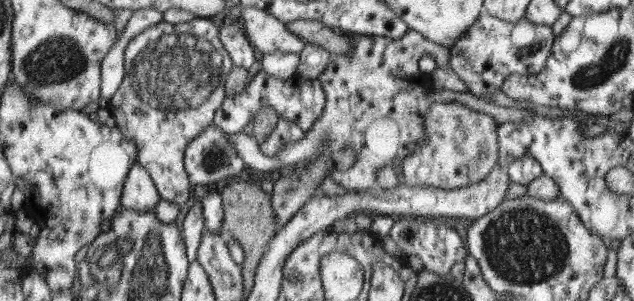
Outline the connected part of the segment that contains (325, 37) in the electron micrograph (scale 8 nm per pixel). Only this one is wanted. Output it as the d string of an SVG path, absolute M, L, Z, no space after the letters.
M294 20L286 24L286 28L294 35L302 38L306 44L318 44L331 55L338 55L344 52L350 52L350 38L348 35L341 35L333 28L329 28L320 20Z

